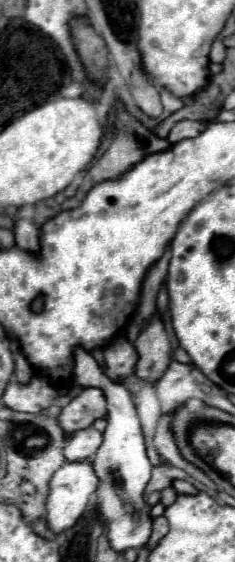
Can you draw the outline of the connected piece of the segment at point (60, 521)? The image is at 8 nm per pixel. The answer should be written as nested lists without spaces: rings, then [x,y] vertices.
[[[88,460],[64,464],[50,480],[48,526],[52,532],[64,532],[84,514],[100,480]]]

